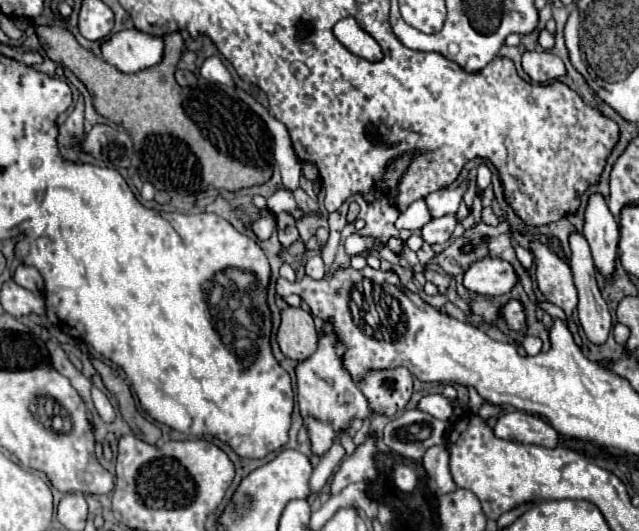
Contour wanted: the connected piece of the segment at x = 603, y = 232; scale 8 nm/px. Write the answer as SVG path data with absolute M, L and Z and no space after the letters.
M593 194L589 198L589 206L585 212L585 240L589 242L593 262L599 274L605 280L613 280L615 262L619 252L619 226L607 208L607 200L601 194Z

